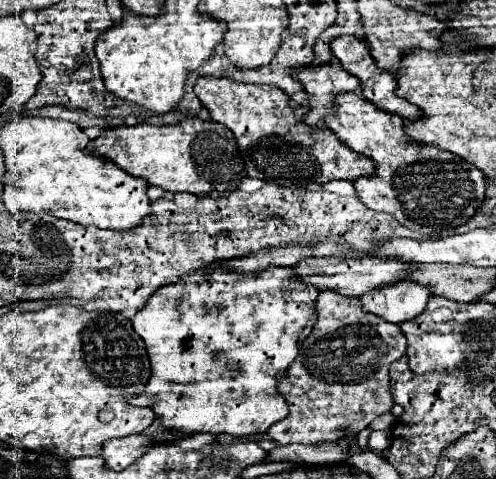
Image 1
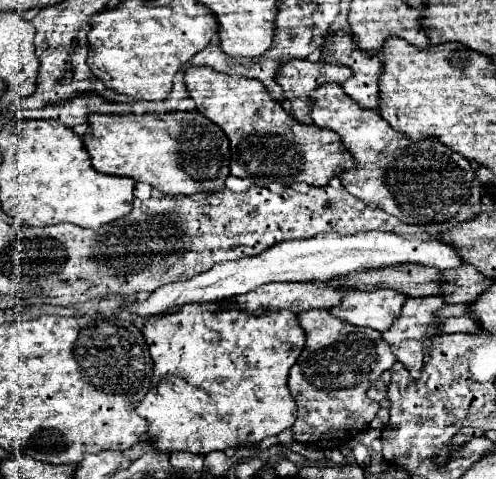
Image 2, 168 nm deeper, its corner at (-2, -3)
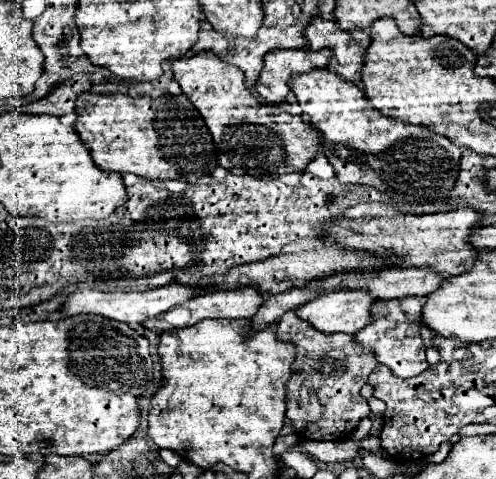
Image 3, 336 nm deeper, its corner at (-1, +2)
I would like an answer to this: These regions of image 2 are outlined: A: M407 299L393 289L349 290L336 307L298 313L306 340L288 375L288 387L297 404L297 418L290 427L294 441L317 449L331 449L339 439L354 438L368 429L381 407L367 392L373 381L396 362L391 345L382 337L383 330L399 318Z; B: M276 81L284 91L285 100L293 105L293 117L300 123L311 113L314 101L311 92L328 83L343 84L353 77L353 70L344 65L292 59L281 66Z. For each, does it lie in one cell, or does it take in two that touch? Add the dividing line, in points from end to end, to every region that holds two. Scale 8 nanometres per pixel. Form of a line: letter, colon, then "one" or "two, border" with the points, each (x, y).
A: two, border (330, 309), (329, 311), (334, 316), (348, 323), (374, 328), (381, 334)
B: one

